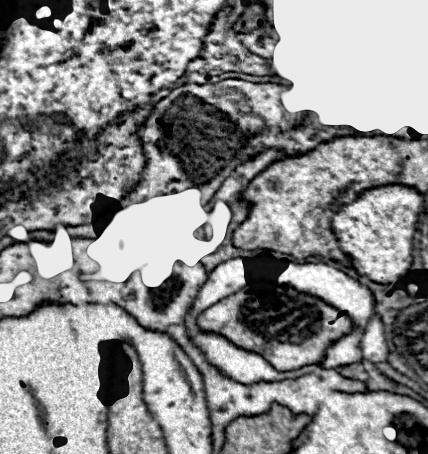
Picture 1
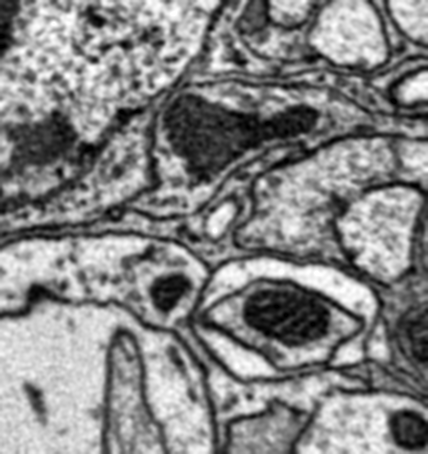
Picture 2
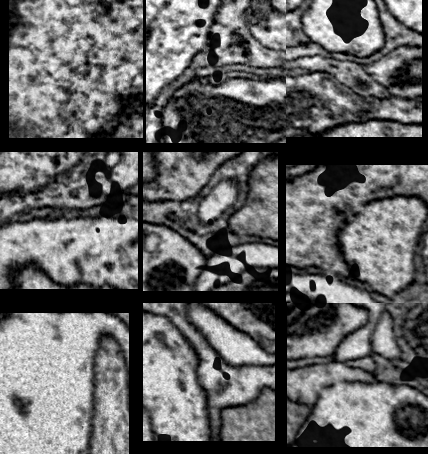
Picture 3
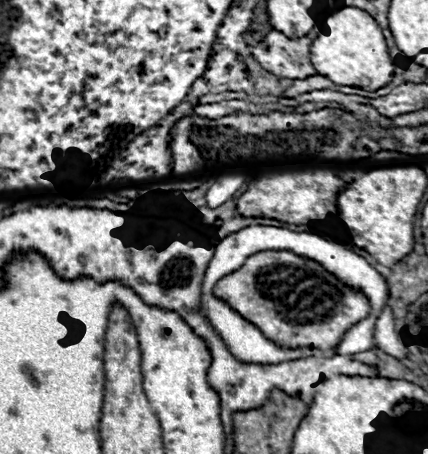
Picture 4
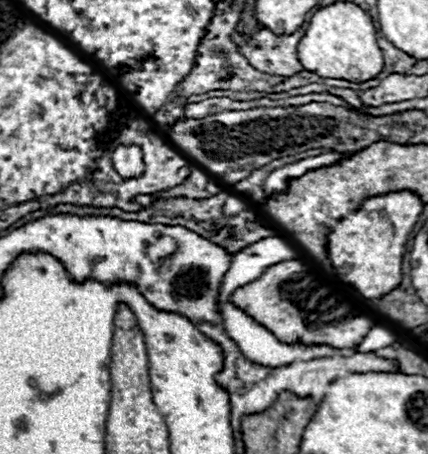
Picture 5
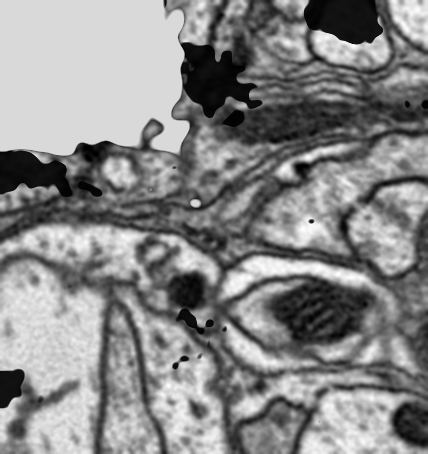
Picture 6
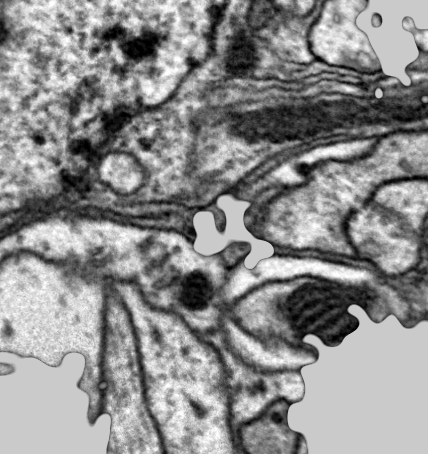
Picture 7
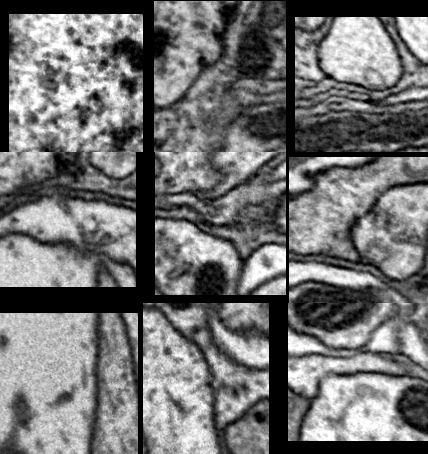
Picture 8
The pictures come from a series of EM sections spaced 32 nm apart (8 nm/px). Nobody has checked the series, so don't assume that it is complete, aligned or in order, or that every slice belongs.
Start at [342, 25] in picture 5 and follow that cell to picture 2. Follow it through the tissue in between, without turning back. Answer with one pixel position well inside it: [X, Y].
[349, 33]

